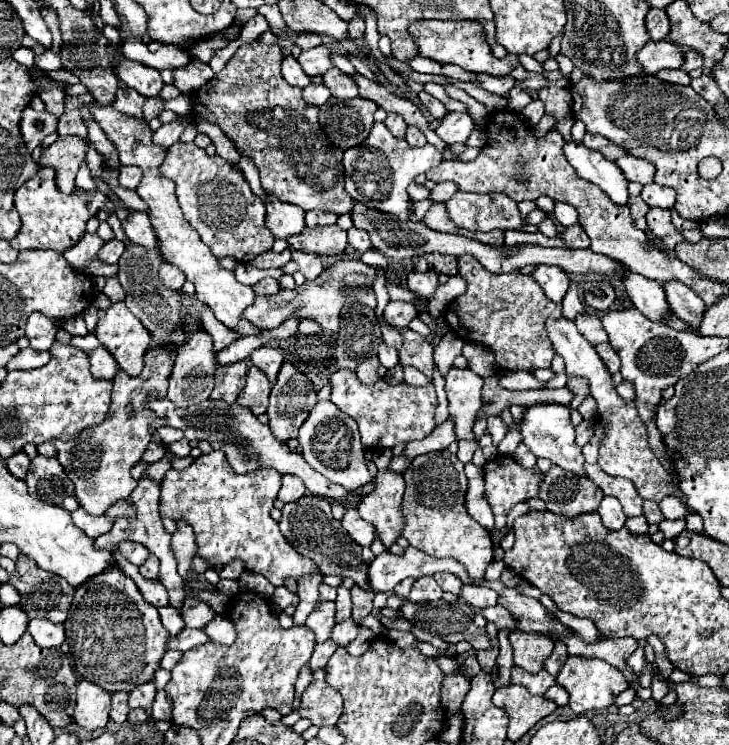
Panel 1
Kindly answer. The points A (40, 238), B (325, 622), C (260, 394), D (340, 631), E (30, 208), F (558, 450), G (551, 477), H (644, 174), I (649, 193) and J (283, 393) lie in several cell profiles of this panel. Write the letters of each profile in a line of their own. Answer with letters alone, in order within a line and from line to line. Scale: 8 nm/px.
A E
B
C
D
F
G
H
I
J

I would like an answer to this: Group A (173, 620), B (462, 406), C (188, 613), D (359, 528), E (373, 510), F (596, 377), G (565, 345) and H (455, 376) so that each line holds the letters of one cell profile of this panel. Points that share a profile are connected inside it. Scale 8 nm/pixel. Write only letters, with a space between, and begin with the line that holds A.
A
B H
C
D
E
F G

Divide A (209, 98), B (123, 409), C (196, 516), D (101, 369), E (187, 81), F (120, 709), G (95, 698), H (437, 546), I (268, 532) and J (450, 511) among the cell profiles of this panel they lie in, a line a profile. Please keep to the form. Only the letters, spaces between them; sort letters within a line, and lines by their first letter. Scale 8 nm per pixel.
A
B
C I
D
E
F
G
H J

